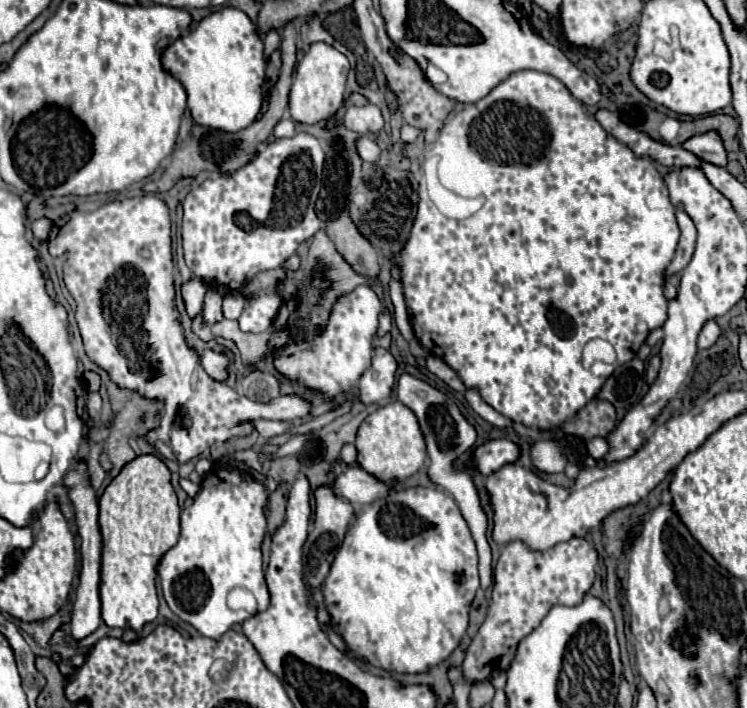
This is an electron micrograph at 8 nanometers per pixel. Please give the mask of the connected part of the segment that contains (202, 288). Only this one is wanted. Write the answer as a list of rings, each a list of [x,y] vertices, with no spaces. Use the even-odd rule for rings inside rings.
[[[198,283],[196,287],[192,285],[184,285],[184,303],[186,303],[186,311],[190,315],[190,319],[194,319],[200,311],[202,311],[202,299],[206,293],[206,285]]]

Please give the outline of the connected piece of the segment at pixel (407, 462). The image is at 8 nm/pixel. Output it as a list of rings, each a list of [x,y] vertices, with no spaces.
[[[398,401],[388,403],[380,409],[376,409],[374,413],[370,413],[362,421],[354,445],[358,449],[360,467],[366,469],[370,475],[376,475],[382,481],[408,479],[410,475],[414,475],[422,467],[422,463],[428,455],[426,441],[424,441],[424,435],[420,431],[416,415]]]

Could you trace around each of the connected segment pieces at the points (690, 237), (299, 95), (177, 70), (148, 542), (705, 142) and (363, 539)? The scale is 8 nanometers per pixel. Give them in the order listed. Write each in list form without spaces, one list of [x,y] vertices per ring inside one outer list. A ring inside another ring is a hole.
[[[682,209],[676,211],[676,217],[678,217],[678,225],[680,225],[680,241],[678,241],[672,263],[666,267],[666,277],[680,273],[688,265],[688,259],[692,259],[692,251],[696,247],[696,227],[694,227],[692,219]]]
[[[326,43],[310,45],[308,53],[296,67],[294,83],[290,89],[288,111],[290,111],[292,121],[304,123],[304,125],[314,125],[314,123],[320,123],[320,121],[326,121],[328,117],[332,117],[342,105],[348,69],[350,69],[348,59],[334,47],[330,47]]]
[[[224,7],[204,17],[198,27],[162,53],[162,69],[174,75],[188,93],[188,107],[198,125],[240,131],[260,113],[266,95],[266,59],[258,25],[240,9]]]
[[[138,455],[128,461],[122,471],[110,481],[100,497],[98,525],[102,533],[102,569],[100,569],[100,601],[102,619],[108,627],[130,627],[142,629],[144,623],[154,621],[158,615],[158,595],[156,595],[156,565],[164,553],[176,545],[180,535],[180,505],[176,491],[170,483],[170,469],[156,455]]]
[[[706,131],[700,135],[694,135],[682,143],[682,147],[690,153],[694,153],[700,161],[712,163],[716,167],[728,165],[728,151],[724,149],[724,143],[718,135],[718,131]]]
[[[410,487],[410,489],[402,489],[402,491],[394,491],[382,499],[376,499],[372,503],[368,503],[360,515],[354,517],[354,521],[348,525],[346,537],[342,541],[342,547],[338,549],[332,565],[330,565],[330,573],[324,581],[324,601],[326,601],[326,609],[332,617],[332,625],[336,627],[336,631],[340,633],[340,637],[344,639],[344,643],[348,645],[350,651],[354,651],[358,657],[366,659],[370,665],[386,669],[386,671],[396,671],[396,673],[418,673],[418,671],[426,671],[432,665],[438,665],[440,661],[444,661],[460,643],[462,635],[466,633],[468,627],[468,611],[472,605],[472,599],[478,591],[478,553],[476,553],[476,545],[474,539],[470,535],[470,529],[466,527],[466,521],[456,505],[456,501],[444,493],[442,489],[436,487]]]

